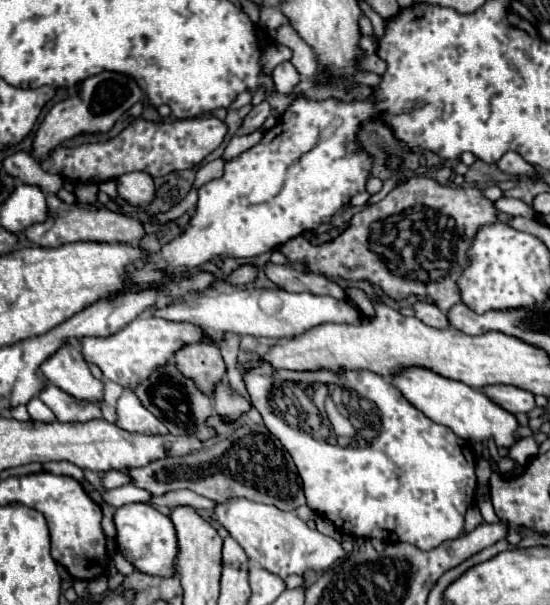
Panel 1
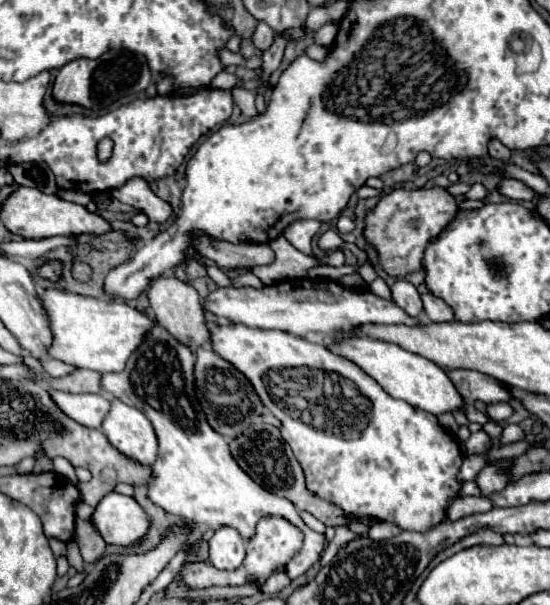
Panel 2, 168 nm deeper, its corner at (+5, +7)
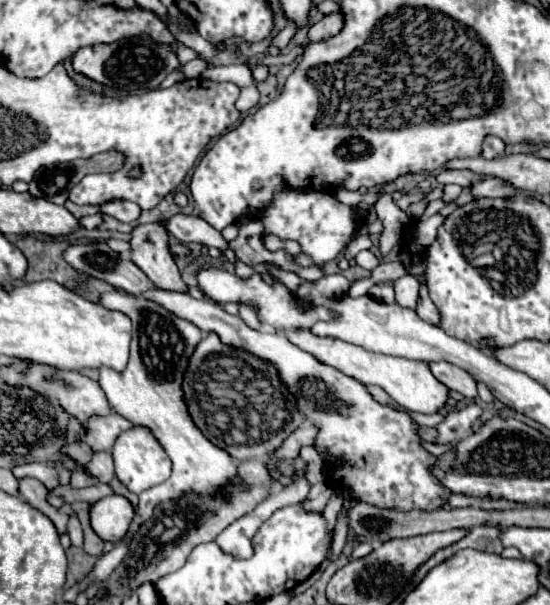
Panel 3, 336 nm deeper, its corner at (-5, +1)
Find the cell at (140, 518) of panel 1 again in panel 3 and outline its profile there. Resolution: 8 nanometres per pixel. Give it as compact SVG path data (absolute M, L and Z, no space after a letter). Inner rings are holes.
M110 495L90 507L90 523L96 535L110 543L120 543L126 537L134 517L132 503L122 495Z

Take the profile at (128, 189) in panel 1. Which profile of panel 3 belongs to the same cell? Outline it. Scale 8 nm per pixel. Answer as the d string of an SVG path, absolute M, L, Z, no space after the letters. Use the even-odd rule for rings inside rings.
M172 215L164 219L164 227L170 235L180 239L182 243L200 243L206 247L218 247L218 249L230 249L228 241L222 237L220 231L210 227L202 217L198 215Z

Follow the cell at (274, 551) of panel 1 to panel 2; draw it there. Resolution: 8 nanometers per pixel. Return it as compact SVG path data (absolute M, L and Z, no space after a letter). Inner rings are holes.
M142 309L144 315L152 319L152 329L144 335L144 341L128 359L124 371L104 373L100 379L102 391L122 403L140 409L152 423L158 437L158 459L152 465L152 477L148 483L148 499L162 507L166 513L184 517L198 525L210 525L212 529L220 525L230 525L240 531L244 539L254 535L254 525L266 515L278 515L294 523L304 531L304 545L298 555L286 565L286 575L296 579L304 575L318 559L326 545L322 533L316 533L304 525L298 517L296 507L284 499L268 493L264 487L256 485L230 453L226 439L216 433L196 399L194 393L194 353L188 345L176 341L150 313Z

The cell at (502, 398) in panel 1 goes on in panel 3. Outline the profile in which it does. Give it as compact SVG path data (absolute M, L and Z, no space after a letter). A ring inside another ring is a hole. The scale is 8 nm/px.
M430 363L430 369L438 381L448 385L452 391L462 393L466 399L478 399L476 381L460 367L454 367L450 363Z

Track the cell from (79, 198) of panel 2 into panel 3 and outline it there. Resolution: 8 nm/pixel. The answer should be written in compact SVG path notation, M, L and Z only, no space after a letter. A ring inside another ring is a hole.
M68 201L64 207L66 207L70 213L74 213L78 219L80 219L80 217L86 217L86 215L94 215L94 213L100 211L98 205L76 205L76 203L72 203L72 201Z

